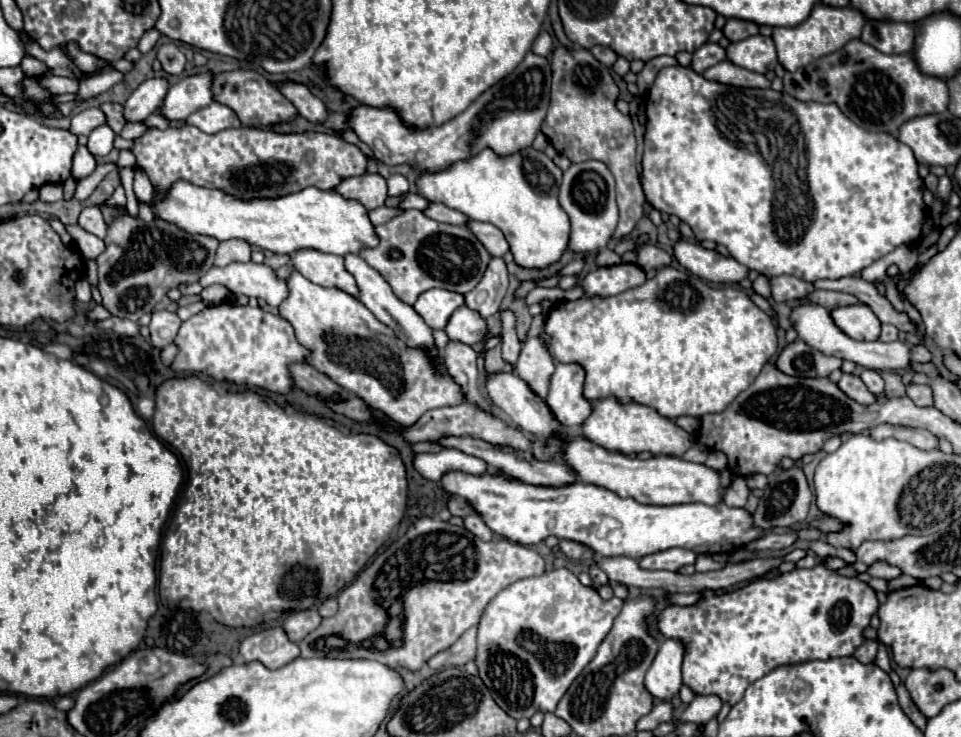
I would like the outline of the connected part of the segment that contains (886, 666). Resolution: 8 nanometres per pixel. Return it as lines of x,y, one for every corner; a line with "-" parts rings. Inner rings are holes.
879,643
878,646
878,652
875,659
876,665
878,665
882,670
884,670
886,673
891,672
891,665
890,665
890,659
886,651
886,647
883,643

